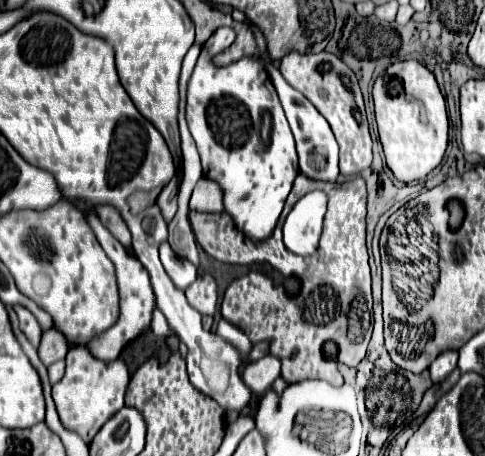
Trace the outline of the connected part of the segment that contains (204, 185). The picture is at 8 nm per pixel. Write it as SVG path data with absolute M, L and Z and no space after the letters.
M200 179L200 183L196 183L194 193L190 197L190 209L192 211L208 211L208 213L216 213L218 205L222 205L222 193L218 183L212 183L210 179Z

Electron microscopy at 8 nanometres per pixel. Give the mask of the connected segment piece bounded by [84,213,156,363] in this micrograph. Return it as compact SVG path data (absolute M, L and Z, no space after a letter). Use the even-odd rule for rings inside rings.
M84 213L84 215L86 215L88 225L92 227L94 235L98 237L98 241L100 241L104 253L108 255L108 259L110 259L110 261L114 263L114 267L116 267L116 281L118 281L118 291L120 291L120 315L118 315L118 321L116 321L110 329L106 329L106 331L100 333L100 335L94 335L94 337L86 343L86 349L92 353L92 357L110 363L110 361L116 361L116 359L118 359L120 351L122 351L128 343L136 341L138 337L142 337L144 333L150 331L150 327L152 327L152 313L154 313L154 309L156 309L156 295L154 295L154 291L152 291L150 275L148 275L148 271L144 269L144 265L138 261L138 257L134 257L132 253L128 253L128 249L126 249L124 245L120 245L114 235L108 233L108 229L100 223L100 219L98 219L96 215L92 215L92 213Z

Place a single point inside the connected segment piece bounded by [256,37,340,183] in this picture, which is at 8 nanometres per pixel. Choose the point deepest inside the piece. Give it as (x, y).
(318, 151)

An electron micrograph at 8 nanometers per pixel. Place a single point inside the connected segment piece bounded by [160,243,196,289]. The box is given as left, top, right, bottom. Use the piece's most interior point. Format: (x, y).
(183, 273)

